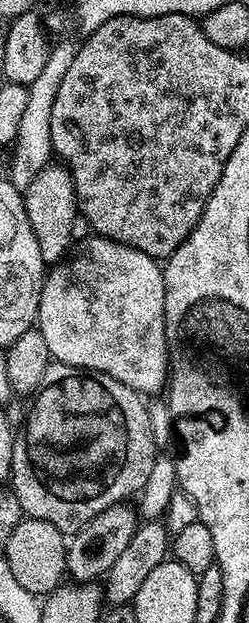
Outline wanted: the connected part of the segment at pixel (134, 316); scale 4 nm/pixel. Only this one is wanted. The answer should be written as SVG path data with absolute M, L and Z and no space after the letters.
M94 238L90 244L90 256L78 256L71 262L70 268L54 266L49 269L42 286L42 297L39 299L39 310L36 321L38 331L44 334L44 342L48 342L48 350L51 357L57 363L67 364L73 368L84 368L91 372L103 372L112 378L116 378L124 386L128 386L134 392L147 394L146 392L158 392L168 384L168 357L166 355L166 278L164 268L155 257L144 254L135 248L129 248L127 244L118 244L115 240L103 240Z

